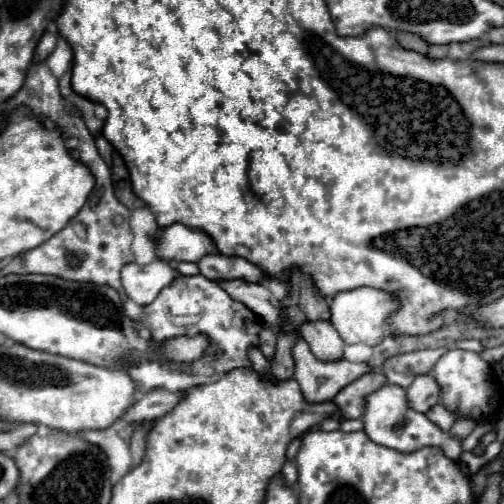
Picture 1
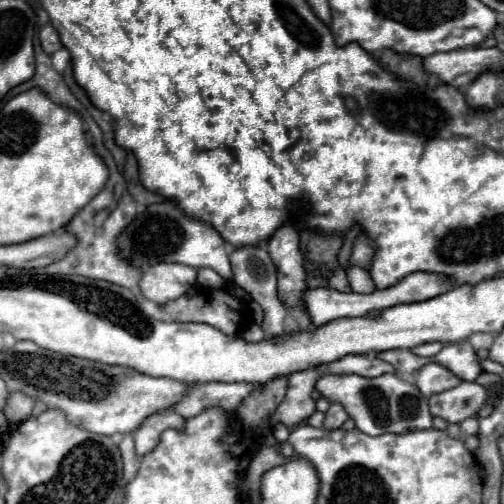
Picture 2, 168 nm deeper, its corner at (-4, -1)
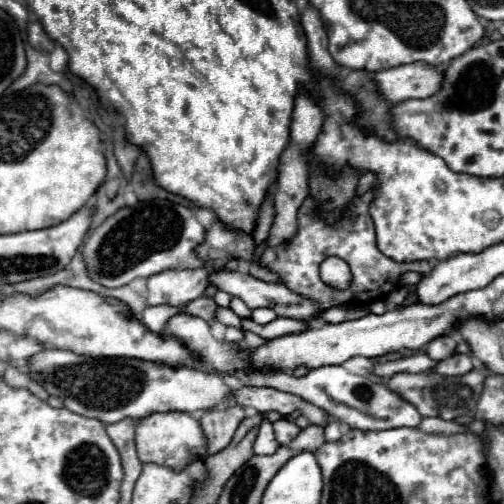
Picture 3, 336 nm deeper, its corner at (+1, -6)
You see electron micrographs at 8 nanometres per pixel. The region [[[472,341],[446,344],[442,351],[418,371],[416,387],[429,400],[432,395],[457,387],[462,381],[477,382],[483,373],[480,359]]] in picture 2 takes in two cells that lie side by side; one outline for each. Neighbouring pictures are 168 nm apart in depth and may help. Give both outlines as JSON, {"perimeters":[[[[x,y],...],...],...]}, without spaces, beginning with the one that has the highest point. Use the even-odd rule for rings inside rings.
{"perimeters":[[[[466,340],[458,343],[446,344],[442,351],[433,357],[433,362],[455,374],[460,382],[477,382],[480,374],[483,373],[480,359],[476,353],[475,345],[470,345],[472,341]]],[[[438,362],[427,363],[417,371],[416,387],[427,400],[432,395],[448,391],[448,389],[453,389],[453,387],[457,387],[460,384],[460,379],[457,379],[455,374],[439,365]]]]}

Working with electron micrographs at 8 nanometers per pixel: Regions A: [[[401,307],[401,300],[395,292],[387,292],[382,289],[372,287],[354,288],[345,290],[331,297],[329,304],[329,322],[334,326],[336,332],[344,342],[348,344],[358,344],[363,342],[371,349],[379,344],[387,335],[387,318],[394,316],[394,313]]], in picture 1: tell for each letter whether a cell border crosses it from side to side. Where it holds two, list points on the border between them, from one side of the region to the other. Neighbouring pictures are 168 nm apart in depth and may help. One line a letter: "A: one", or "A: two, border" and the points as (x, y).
A: one

